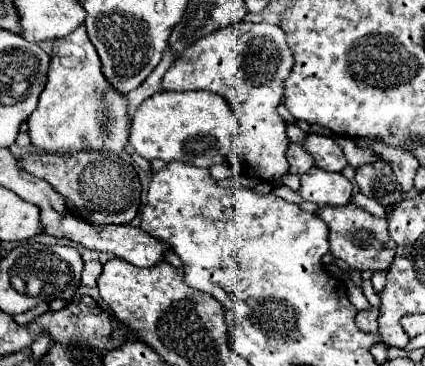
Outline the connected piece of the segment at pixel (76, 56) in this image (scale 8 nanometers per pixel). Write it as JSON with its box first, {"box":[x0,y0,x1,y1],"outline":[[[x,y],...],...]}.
{"box":[28,27,128,153],"outline":[[[86,27],[72,31],[72,35],[64,39],[56,39],[52,47],[52,63],[48,69],[48,83],[38,99],[36,111],[28,119],[28,133],[32,145],[50,153],[78,153],[78,151],[112,151],[120,153],[128,143],[128,115],[126,115],[126,99],[120,95],[102,75],[100,59],[86,35]]]}

